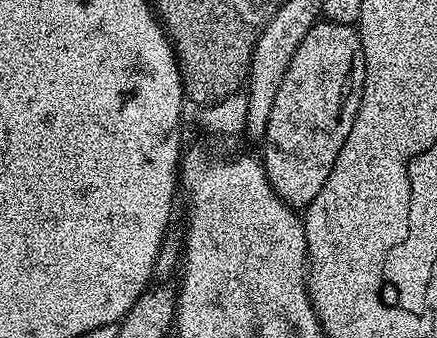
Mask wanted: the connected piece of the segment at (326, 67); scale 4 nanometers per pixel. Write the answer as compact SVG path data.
M315 22L302 36L302 44L282 76L262 139L264 171L287 206L307 208L322 192L322 184L326 184L326 176L330 176L330 168L334 168L350 128L354 128L363 87L364 53L359 33L351 25Z

